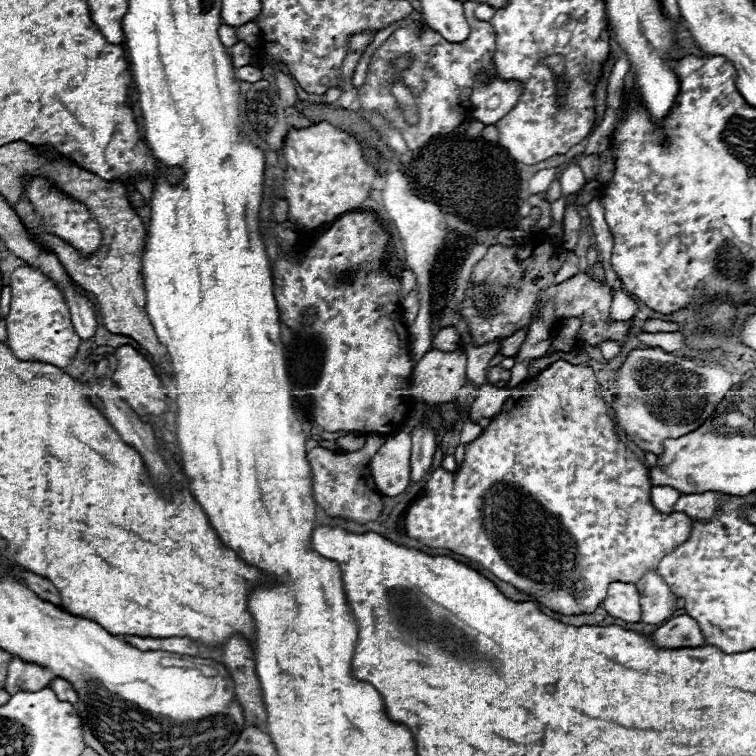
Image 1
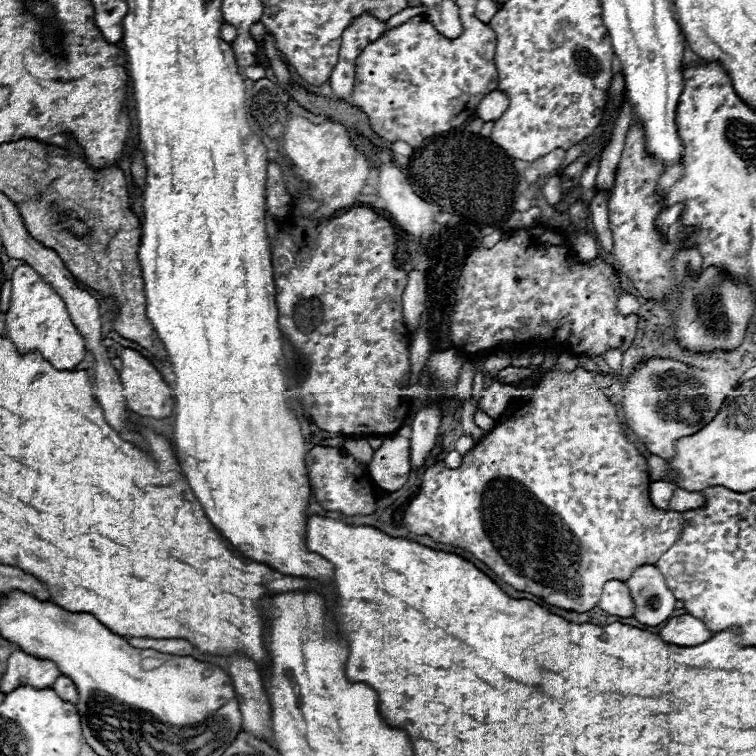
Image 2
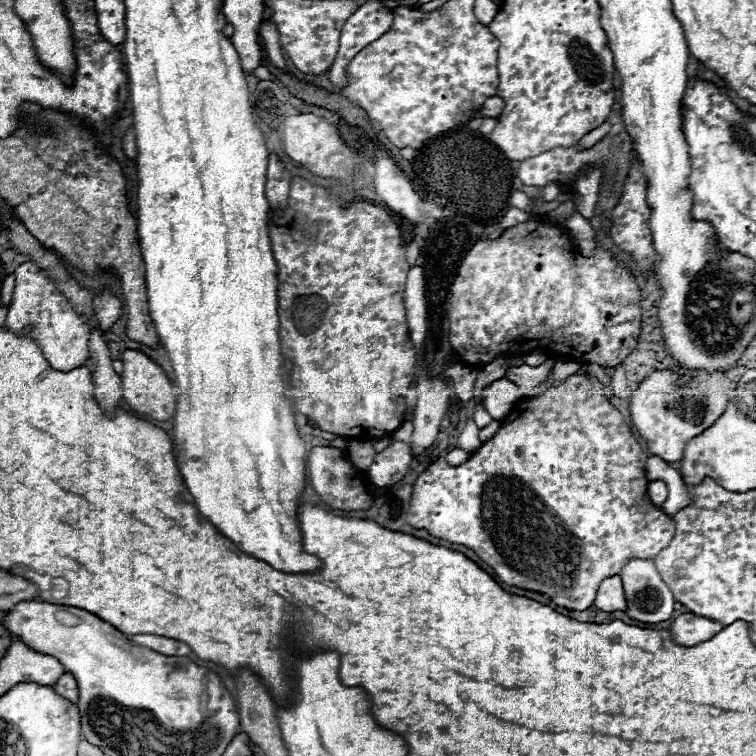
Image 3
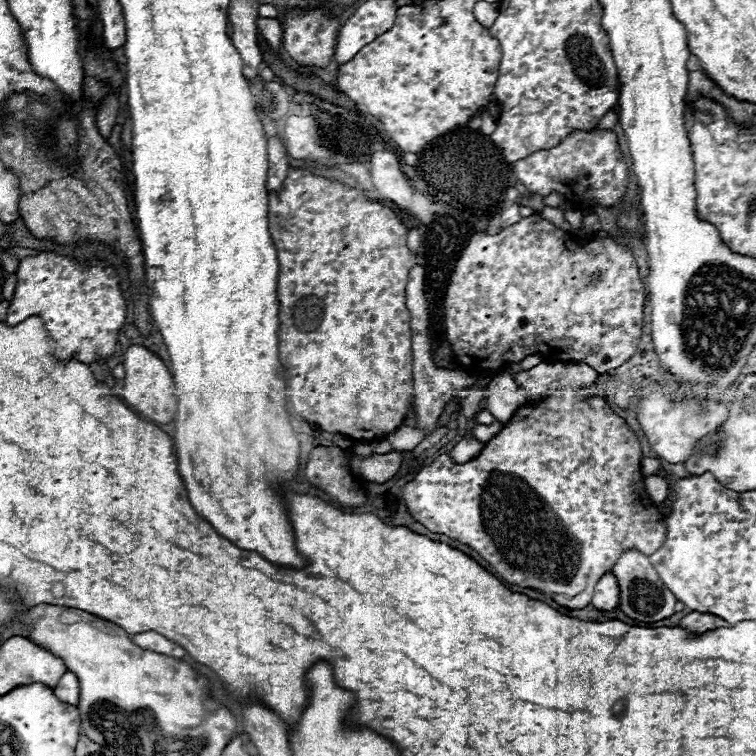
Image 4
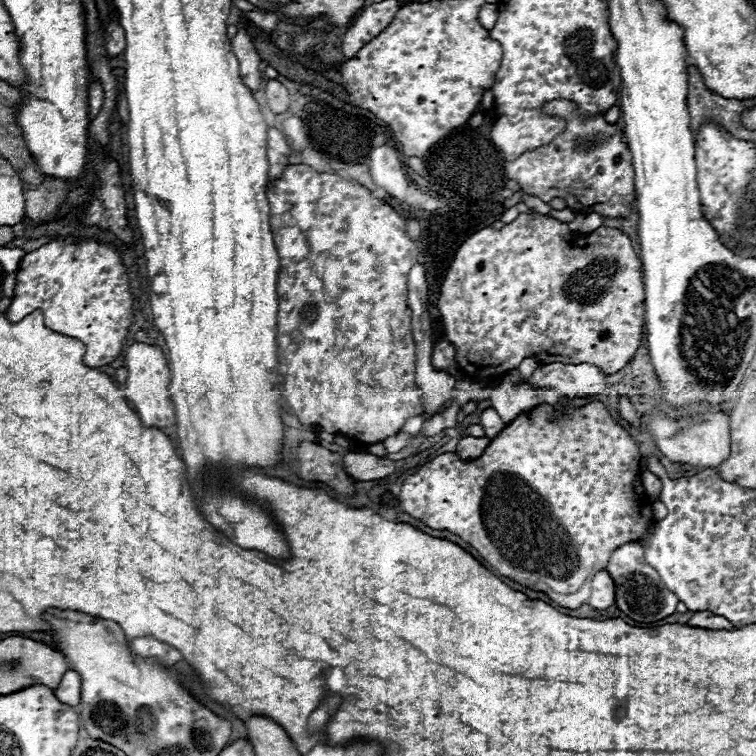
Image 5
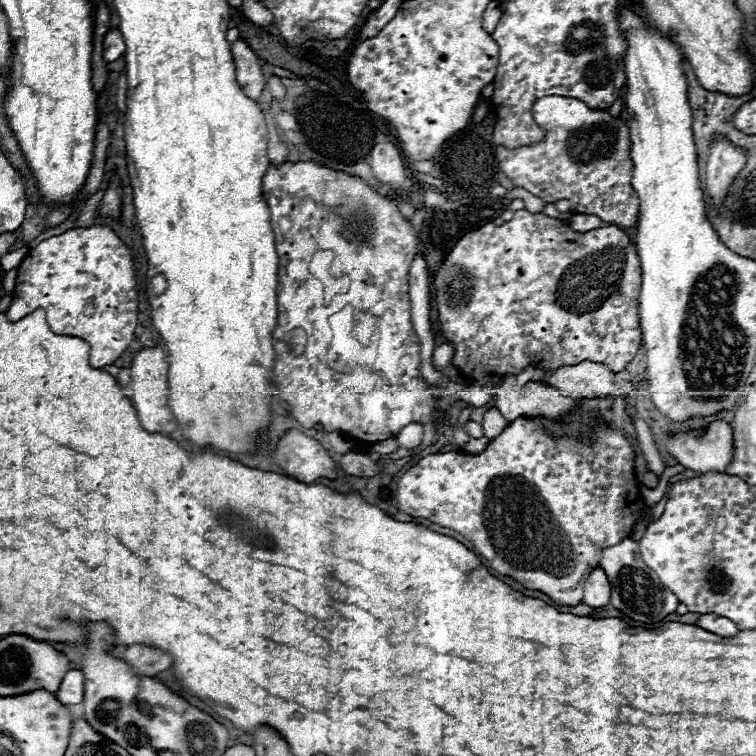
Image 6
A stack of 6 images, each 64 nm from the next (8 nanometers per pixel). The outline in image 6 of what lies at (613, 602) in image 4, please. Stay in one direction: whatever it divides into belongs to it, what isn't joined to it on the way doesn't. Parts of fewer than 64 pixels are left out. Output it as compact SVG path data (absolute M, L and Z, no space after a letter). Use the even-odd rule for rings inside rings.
M596 568L594 572L590 572L588 580L584 582L582 602L592 608L600 608L600 606L610 604L610 582L608 582L602 568Z

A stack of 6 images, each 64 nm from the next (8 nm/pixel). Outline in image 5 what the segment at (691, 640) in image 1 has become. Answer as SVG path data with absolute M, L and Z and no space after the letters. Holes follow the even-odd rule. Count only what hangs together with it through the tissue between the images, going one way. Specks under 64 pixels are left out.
M696 612L688 626L694 626L694 628L706 628L706 630L734 630L734 626L722 618L722 616L716 616L712 612Z

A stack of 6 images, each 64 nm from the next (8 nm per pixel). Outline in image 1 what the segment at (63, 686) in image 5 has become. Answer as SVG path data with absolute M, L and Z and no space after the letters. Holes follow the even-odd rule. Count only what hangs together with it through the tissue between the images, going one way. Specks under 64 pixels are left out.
M54 678L54 680L50 682L50 688L56 692L56 696L58 696L60 700L66 700L66 702L72 702L72 704L78 700L78 694L76 694L76 690L72 688L72 684L70 684L68 680Z

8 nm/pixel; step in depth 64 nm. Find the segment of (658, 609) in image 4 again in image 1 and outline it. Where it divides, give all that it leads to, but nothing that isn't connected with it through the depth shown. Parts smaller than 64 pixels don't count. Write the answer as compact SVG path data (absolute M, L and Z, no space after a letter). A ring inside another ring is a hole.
M644 572L634 584L640 594L640 620L646 624L662 624L676 612L676 596L658 572Z

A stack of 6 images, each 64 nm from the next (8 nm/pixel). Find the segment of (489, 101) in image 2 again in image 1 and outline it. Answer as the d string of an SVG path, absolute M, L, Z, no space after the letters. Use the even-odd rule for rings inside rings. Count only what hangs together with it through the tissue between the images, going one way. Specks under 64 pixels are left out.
M496 78L488 86L476 84L472 92L472 116L484 124L496 124L518 102L520 84Z

